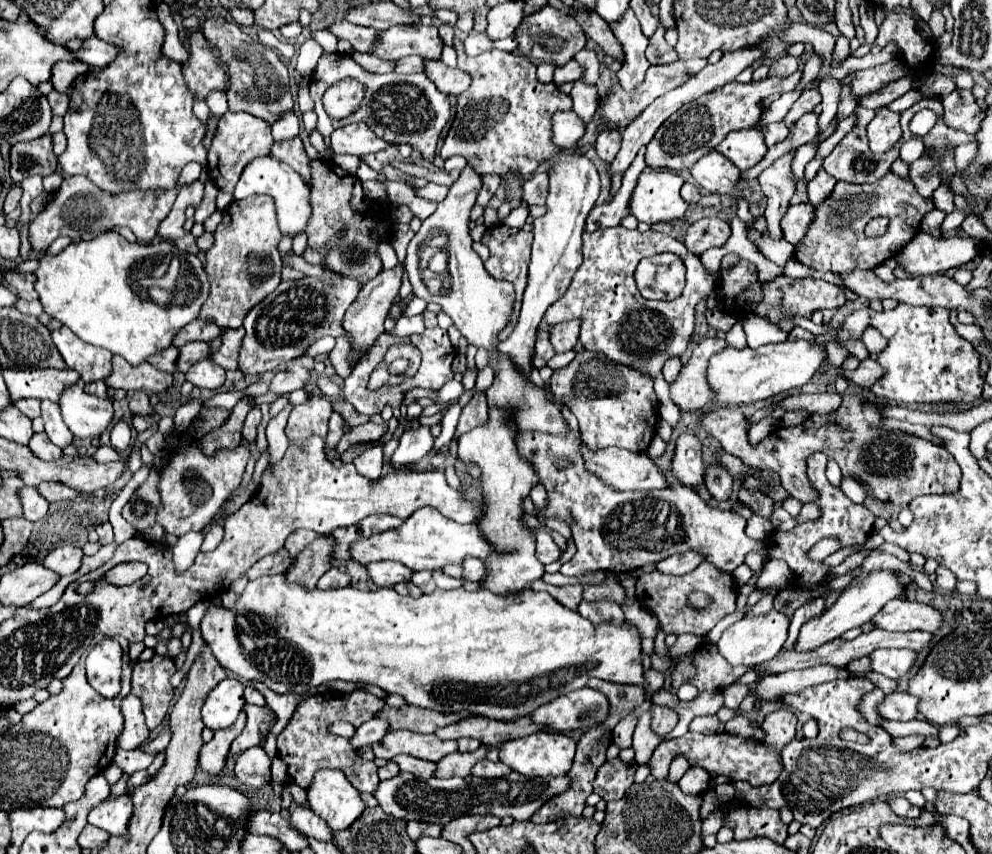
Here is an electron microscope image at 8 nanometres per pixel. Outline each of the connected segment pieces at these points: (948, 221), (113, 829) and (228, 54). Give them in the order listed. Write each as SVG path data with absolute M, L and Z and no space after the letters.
M959 209L951 211L951 213L945 217L945 221L941 223L941 237L945 237L945 233L949 233L949 231L955 231L955 229L963 223L963 219L965 219L963 211L959 211Z
M121 795L117 799L109 799L99 807L93 807L87 821L107 831L109 835L125 835L131 817L133 817L133 801L129 795Z
M211 17L203 23L203 35L221 51L221 59L227 65L231 87L227 93L229 111L245 111L255 117L267 119L273 123L277 115L293 109L293 97L289 89L289 73L285 63L273 49L263 47L259 41L253 41L247 33L243 33L233 21L225 17Z

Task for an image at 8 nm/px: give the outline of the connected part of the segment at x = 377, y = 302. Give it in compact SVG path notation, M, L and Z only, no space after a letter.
M397 265L389 271L381 271L381 275L373 277L361 289L361 295L353 301L353 307L345 313L345 329L357 339L357 343L365 343L365 351L369 351L371 343L381 335L387 313L393 305L401 289L403 265Z

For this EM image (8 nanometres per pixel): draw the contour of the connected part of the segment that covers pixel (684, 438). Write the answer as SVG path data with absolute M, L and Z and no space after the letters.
M689 433L681 435L675 445L671 475L675 477L677 483L689 485L691 489L695 489L703 501L709 501L711 493L705 487L703 471L705 471L705 465L703 465L701 441L697 439L697 435L689 435Z

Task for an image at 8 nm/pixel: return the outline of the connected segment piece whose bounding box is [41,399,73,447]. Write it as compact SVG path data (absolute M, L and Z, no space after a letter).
M43 399L41 401L41 417L45 423L45 433L49 435L49 439L57 445L57 447L65 447L73 441L73 433L69 431L69 427L65 427L63 417L61 417L61 409L57 403Z

